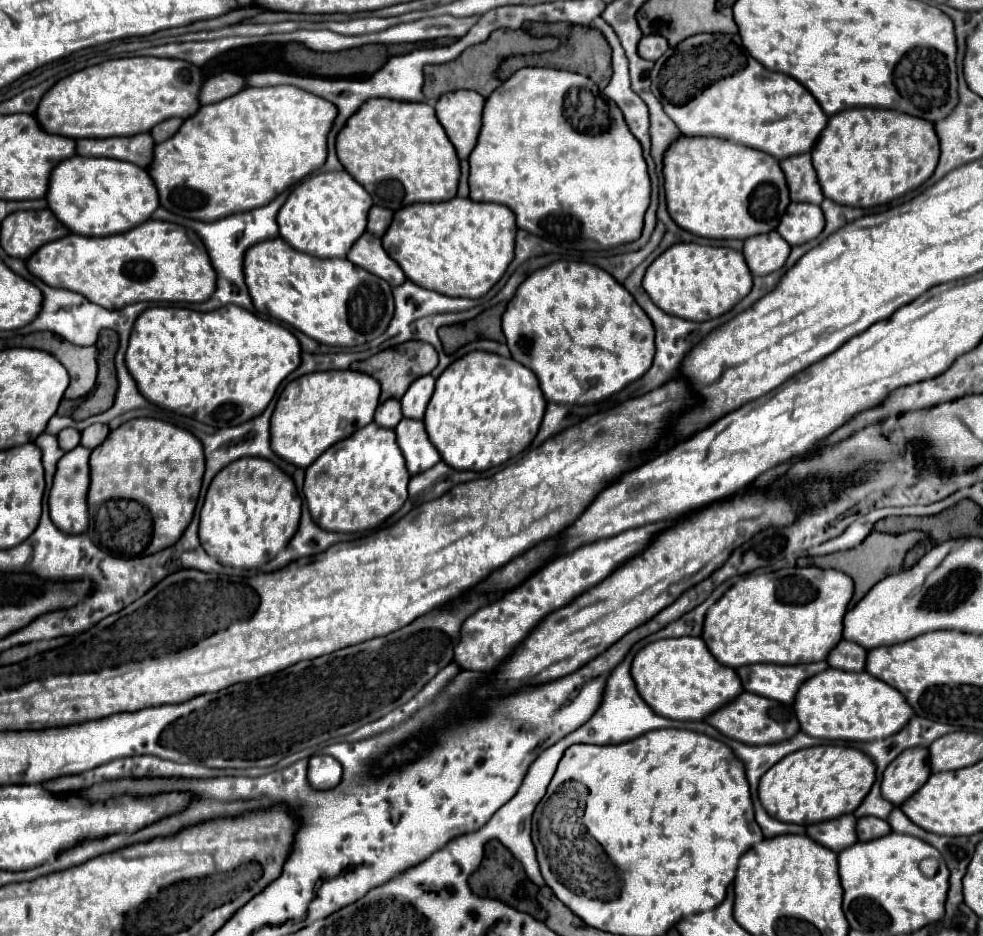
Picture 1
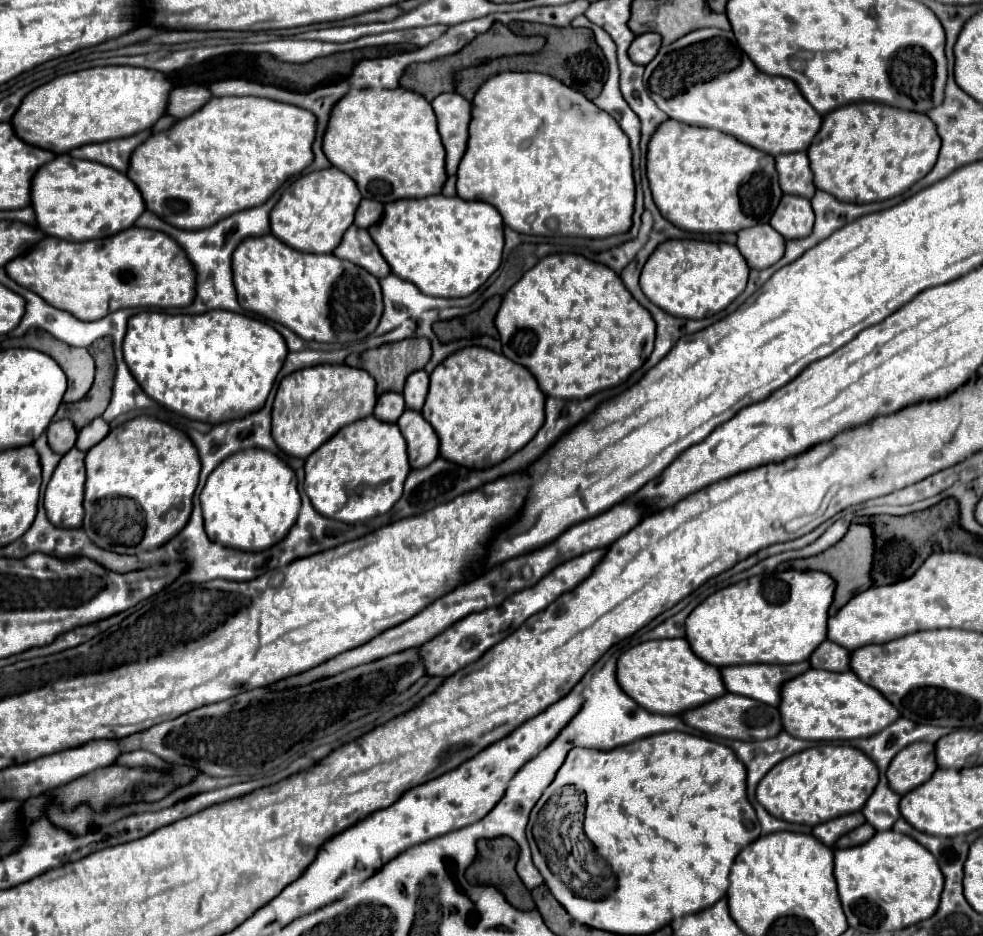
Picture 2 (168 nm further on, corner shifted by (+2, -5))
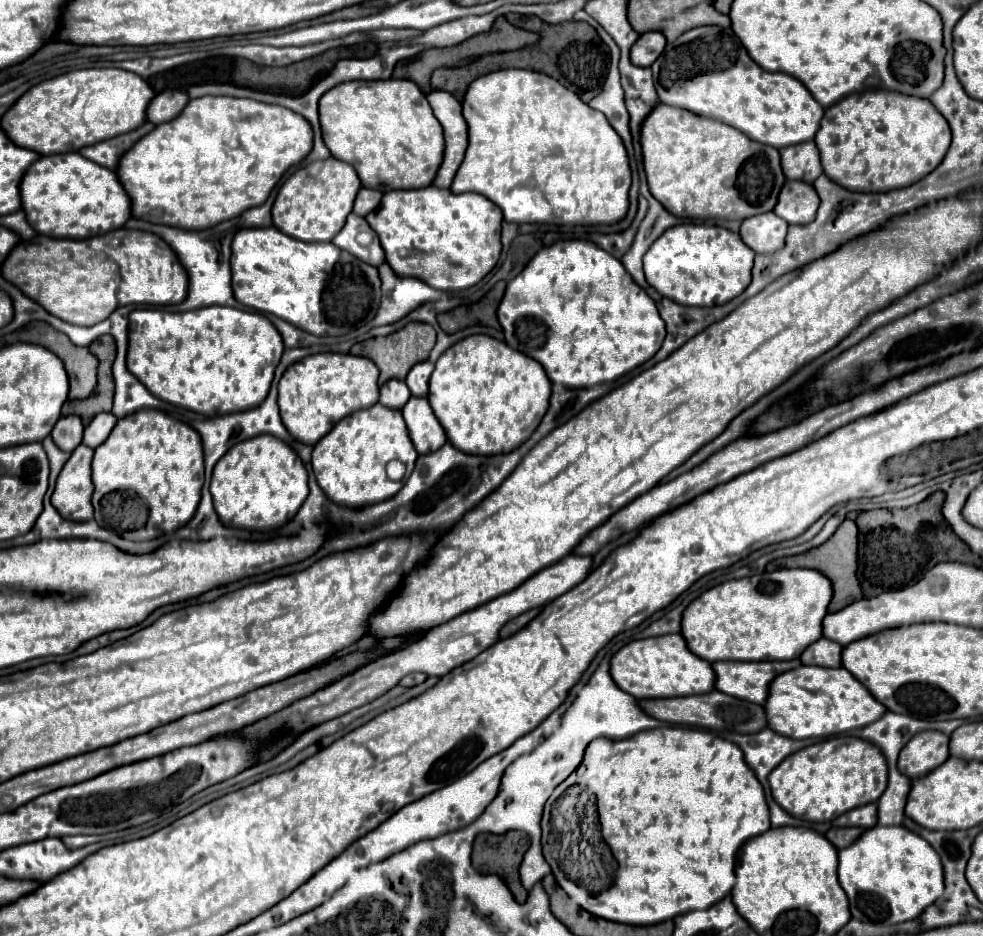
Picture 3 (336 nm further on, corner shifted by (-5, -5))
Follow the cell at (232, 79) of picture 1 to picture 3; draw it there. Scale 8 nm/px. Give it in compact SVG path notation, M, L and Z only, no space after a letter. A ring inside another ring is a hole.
M164 91L158 93L152 103L148 105L148 121L154 125L172 121L182 113L182 109L188 105L190 97L184 91Z

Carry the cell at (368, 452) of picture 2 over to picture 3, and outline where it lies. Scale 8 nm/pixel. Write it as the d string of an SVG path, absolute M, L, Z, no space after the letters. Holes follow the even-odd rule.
M376 403L372 409L362 409L348 415L344 421L334 425L332 433L314 445L312 469L320 489L332 503L360 509L386 501L402 489L402 481L390 481L386 475L386 465L392 459L402 461L408 469L406 475L410 475L418 453L408 437L402 413L394 409L388 411L384 405Z

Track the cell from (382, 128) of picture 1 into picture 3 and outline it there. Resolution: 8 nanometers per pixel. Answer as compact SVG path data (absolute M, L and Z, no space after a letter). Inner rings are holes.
M388 79L388 81L348 81L342 83L334 89L330 89L328 93L324 93L324 97L320 99L320 125L322 125L322 137L326 147L332 151L332 157L346 161L348 165L352 165L356 169L356 173L360 175L362 171L362 185L368 189L376 189L380 193L388 193L388 191L396 191L396 189L420 189L420 187L428 187L432 185L434 177L438 175L438 169L442 165L442 155L444 155L444 133L442 133L442 125L440 121L434 117L432 107L428 105L426 95L420 91L420 87L414 81L408 79Z

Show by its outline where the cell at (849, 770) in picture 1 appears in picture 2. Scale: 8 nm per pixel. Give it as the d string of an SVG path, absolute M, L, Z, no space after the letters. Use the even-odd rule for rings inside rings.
M849 745L809 747L775 765L757 785L757 801L777 819L801 825L819 825L859 811L879 783L877 765Z

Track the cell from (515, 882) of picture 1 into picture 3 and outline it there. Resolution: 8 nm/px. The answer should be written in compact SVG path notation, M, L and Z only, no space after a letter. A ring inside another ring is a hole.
M508 831L504 835L482 833L474 841L472 867L478 873L494 873L504 879L518 903L524 903L528 891L520 883L518 867L530 845L530 839L522 831Z

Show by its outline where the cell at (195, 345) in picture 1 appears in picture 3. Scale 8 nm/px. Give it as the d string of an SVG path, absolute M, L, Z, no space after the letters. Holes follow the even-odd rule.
M204 307L186 313L164 313L136 309L128 325L128 369L158 399L186 407L204 417L220 417L258 407L270 391L274 371L284 353L280 331L258 313L246 313L232 307Z

